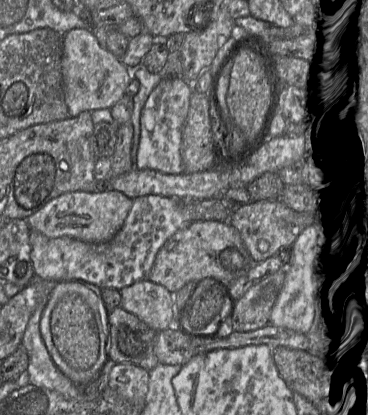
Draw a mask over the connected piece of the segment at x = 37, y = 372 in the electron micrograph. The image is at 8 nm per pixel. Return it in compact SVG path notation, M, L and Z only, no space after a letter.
M40 305L31 316L20 346L29 357L26 370L29 383L45 387L62 394L66 398L82 398L78 388L52 361L40 334L40 319L44 305Z

